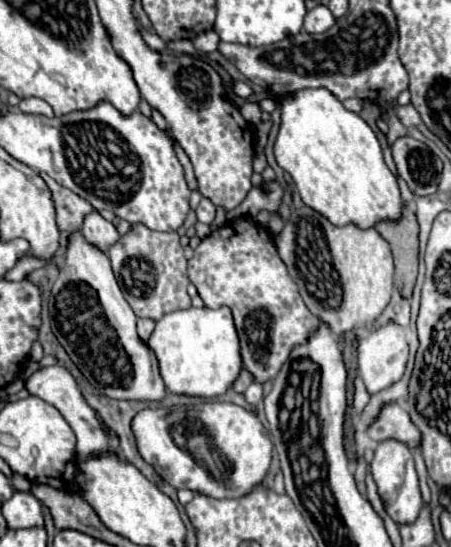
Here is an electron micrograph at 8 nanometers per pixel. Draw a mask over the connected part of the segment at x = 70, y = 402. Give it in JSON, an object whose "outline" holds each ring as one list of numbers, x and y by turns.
{"outline":[[44,366,44,368,38,368,34,374,30,374,26,378,26,390,32,394,32,396,38,396,42,398,44,402,52,404,62,416,64,420,70,424,70,428,74,430,76,438,78,438,78,444,76,444,76,452,80,456,80,460,88,454,96,454,96,452,102,452,102,450,118,450,118,436,112,432,112,434,106,434,102,428,100,428,100,420,96,418,96,412,88,406,88,402,82,398,80,390,78,390,78,384,74,380,74,376,62,368,62,366]]}

